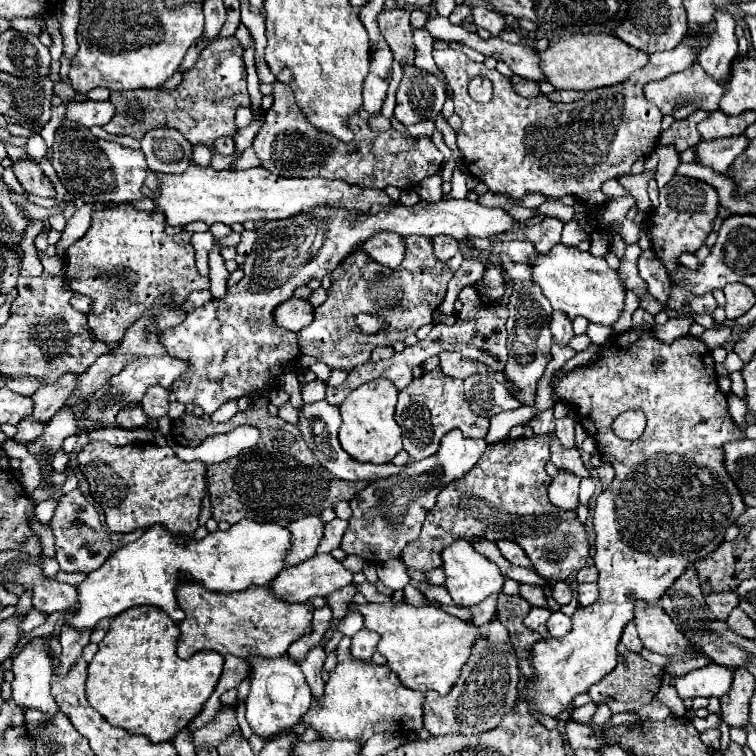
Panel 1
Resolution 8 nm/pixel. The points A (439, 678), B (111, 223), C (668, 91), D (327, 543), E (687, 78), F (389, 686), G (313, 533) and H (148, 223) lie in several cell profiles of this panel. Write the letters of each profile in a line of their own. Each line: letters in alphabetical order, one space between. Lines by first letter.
A
B H
C E
D
F
G

